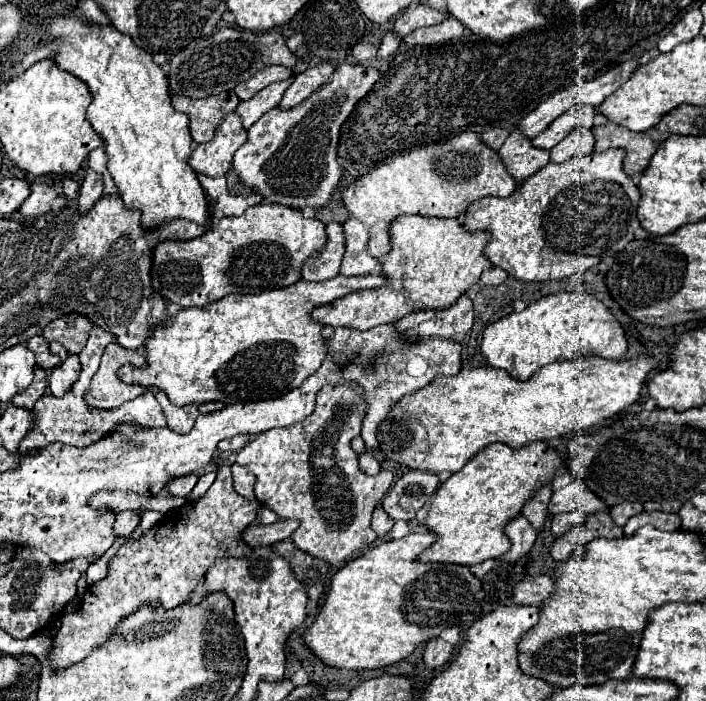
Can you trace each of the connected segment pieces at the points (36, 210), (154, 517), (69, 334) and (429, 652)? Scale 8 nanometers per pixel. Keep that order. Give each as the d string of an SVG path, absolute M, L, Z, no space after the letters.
M32 182L30 184L30 198L26 198L26 202L22 202L18 212L22 216L26 216L26 218L42 216L42 214L46 214L50 210L50 204L52 204L52 200L56 196L58 194L56 194L54 188L48 188L42 182Z
M142 512L142 522L140 522L138 530L134 532L134 538L140 538L140 536L142 536L146 530L150 530L160 518L162 518L160 512Z
M68 314L54 320L44 330L44 338L48 342L52 340L60 342L68 354L80 354L80 350L86 346L90 330L92 330L92 322L88 318L80 314Z
M432 638L424 648L424 664L430 668L442 668L450 662L454 646L444 642L442 638Z

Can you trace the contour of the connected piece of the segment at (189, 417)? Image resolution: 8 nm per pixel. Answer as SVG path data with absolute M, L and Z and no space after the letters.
M156 390L154 396L156 396L166 420L168 420L170 430L174 430L178 434L186 434L186 432L192 430L192 426L194 426L194 422L198 418L198 406L196 404L188 404L188 406L178 408L166 398L166 394L162 390Z

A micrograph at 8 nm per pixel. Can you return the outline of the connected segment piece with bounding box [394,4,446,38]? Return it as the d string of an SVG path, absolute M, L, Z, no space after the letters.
M414 4L414 6L408 6L404 12L400 12L394 20L394 32L404 38L406 34L410 34L412 30L416 28L422 28L422 26L434 26L434 24L440 24L446 16L434 8L430 8L428 4Z

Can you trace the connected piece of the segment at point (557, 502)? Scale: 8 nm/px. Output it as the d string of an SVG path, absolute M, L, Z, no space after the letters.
M574 480L568 486L554 490L552 498L548 502L550 514L572 512L572 510L580 510L584 516L590 516L600 510L608 510L608 506L596 494L592 494L582 482Z

